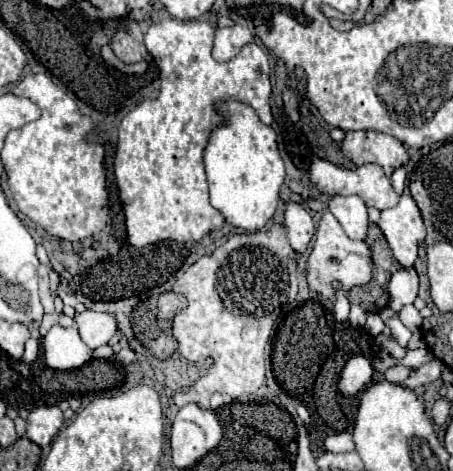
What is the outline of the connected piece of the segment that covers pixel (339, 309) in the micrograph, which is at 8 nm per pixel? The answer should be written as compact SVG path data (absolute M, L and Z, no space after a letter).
M332 285L334 287L334 297L336 297L336 303L334 303L334 317L338 321L346 321L348 319L348 311L350 311L350 301L348 301L348 295L340 289L340 285Z

